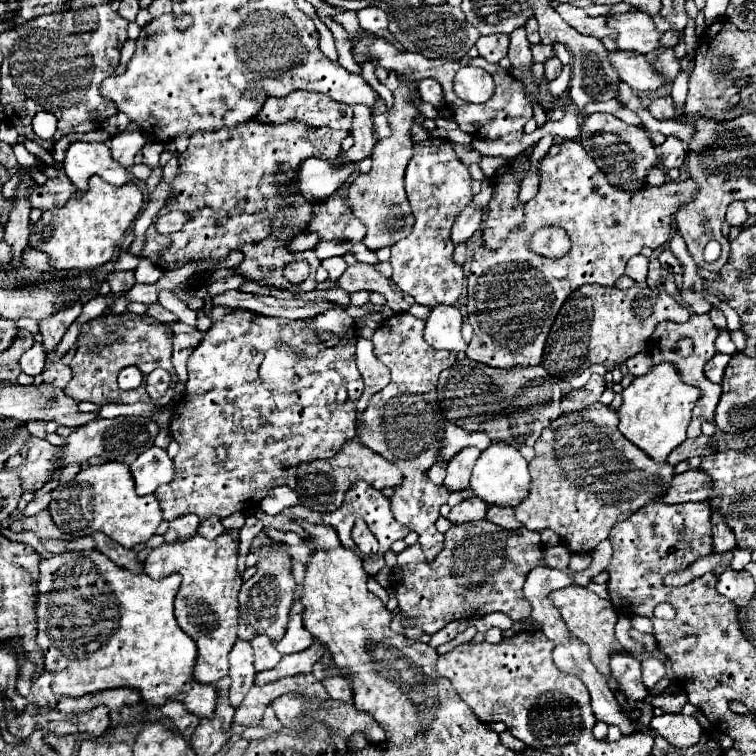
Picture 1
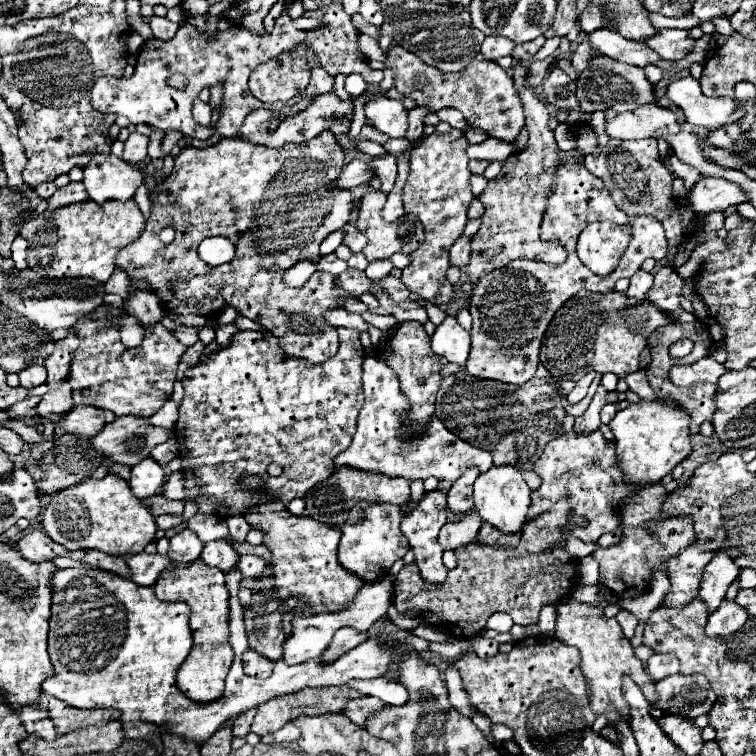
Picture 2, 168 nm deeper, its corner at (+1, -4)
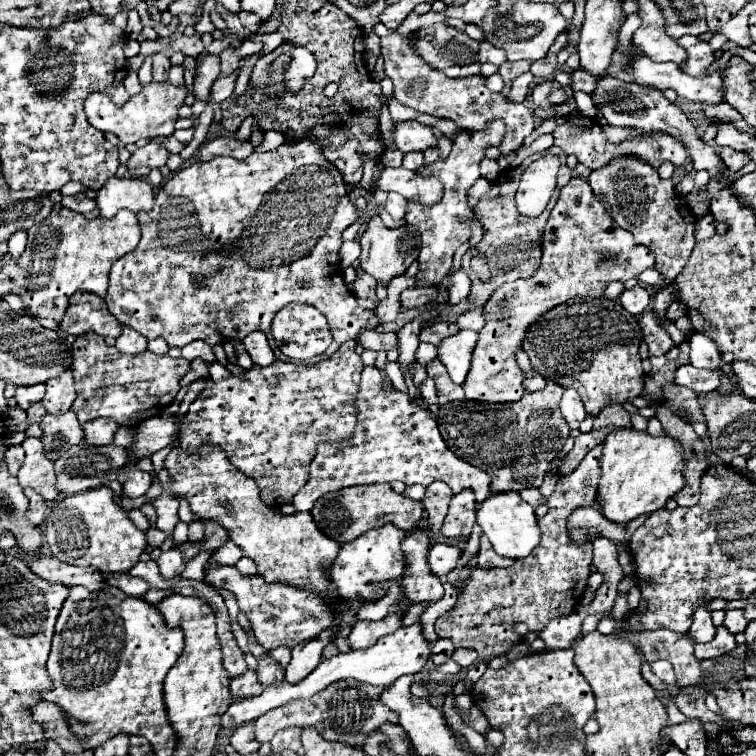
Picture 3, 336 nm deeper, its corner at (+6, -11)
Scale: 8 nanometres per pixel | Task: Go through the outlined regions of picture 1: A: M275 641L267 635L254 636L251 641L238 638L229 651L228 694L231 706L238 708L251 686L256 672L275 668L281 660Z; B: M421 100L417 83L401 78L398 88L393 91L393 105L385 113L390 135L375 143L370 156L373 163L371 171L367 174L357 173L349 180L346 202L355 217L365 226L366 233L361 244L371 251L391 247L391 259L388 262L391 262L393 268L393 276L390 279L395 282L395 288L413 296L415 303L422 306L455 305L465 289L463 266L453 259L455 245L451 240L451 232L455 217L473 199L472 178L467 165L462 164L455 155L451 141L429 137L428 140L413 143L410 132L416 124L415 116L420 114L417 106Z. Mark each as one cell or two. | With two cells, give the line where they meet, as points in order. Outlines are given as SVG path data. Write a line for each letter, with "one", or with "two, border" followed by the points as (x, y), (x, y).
A: two, border (250, 641), (253, 667), (256, 671)
B: two, border (414, 143), (413, 153), (403, 176), (413, 223), (410, 231), (390, 246)

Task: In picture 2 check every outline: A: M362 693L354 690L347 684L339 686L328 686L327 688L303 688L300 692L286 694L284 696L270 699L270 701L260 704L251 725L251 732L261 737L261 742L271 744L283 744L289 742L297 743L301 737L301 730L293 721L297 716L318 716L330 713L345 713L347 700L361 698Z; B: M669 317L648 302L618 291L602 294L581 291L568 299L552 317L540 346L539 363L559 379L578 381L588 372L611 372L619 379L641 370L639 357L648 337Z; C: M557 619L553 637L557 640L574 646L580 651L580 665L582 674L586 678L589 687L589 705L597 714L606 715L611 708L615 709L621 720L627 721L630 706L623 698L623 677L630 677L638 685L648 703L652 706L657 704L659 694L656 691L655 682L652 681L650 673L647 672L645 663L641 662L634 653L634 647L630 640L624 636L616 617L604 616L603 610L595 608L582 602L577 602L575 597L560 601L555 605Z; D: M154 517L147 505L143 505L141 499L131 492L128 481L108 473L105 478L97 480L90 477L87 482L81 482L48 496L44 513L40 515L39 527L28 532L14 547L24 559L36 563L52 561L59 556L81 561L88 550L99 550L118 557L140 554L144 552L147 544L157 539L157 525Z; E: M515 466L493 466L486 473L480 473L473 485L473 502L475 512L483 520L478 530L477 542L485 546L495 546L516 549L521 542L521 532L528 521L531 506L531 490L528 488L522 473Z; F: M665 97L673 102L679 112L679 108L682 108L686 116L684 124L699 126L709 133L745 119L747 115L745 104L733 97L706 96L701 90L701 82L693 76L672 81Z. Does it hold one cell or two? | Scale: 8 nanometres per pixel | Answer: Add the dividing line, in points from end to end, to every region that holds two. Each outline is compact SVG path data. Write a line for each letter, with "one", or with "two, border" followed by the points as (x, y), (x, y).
A: two, border (292, 721), (288, 721), (273, 732), (264, 734), (261, 737)
B: one
C: one
D: two, border (39, 526), (51, 539), (68, 549), (82, 549), (86, 551)
E: two, border (483, 522), (485, 521), (493, 525), (506, 534), (519, 533)
F: one

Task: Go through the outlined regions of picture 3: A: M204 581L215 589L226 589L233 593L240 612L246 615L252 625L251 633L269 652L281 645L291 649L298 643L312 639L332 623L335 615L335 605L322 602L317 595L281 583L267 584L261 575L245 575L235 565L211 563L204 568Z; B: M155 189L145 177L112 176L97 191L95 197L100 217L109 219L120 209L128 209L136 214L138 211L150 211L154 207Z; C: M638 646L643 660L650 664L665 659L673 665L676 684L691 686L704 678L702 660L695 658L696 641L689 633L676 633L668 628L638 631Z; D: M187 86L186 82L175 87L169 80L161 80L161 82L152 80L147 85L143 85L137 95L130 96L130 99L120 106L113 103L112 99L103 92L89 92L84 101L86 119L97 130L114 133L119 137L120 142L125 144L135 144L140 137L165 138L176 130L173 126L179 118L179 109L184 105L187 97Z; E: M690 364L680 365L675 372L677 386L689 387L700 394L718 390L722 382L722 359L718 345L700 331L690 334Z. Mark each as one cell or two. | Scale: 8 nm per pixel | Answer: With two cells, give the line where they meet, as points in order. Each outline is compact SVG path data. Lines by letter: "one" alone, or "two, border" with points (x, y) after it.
A: one
B: one
C: one
D: one
E: two, border (690, 364), (697, 367), (719, 369)

